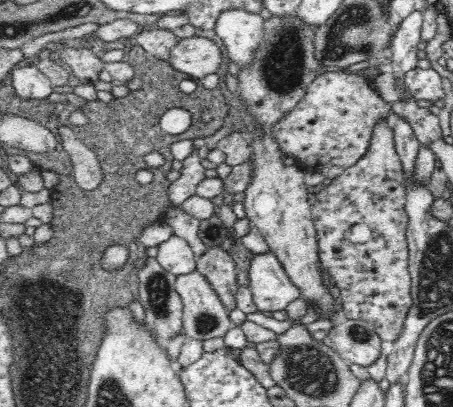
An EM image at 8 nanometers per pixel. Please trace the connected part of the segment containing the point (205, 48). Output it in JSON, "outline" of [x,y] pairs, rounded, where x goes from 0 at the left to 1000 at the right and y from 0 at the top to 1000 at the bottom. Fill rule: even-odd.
{"outline":[[[435,84],[426,93],[397,96],[375,125],[371,150],[380,167],[417,182],[428,197],[448,194],[481,177],[490,130],[468,98]]]}

